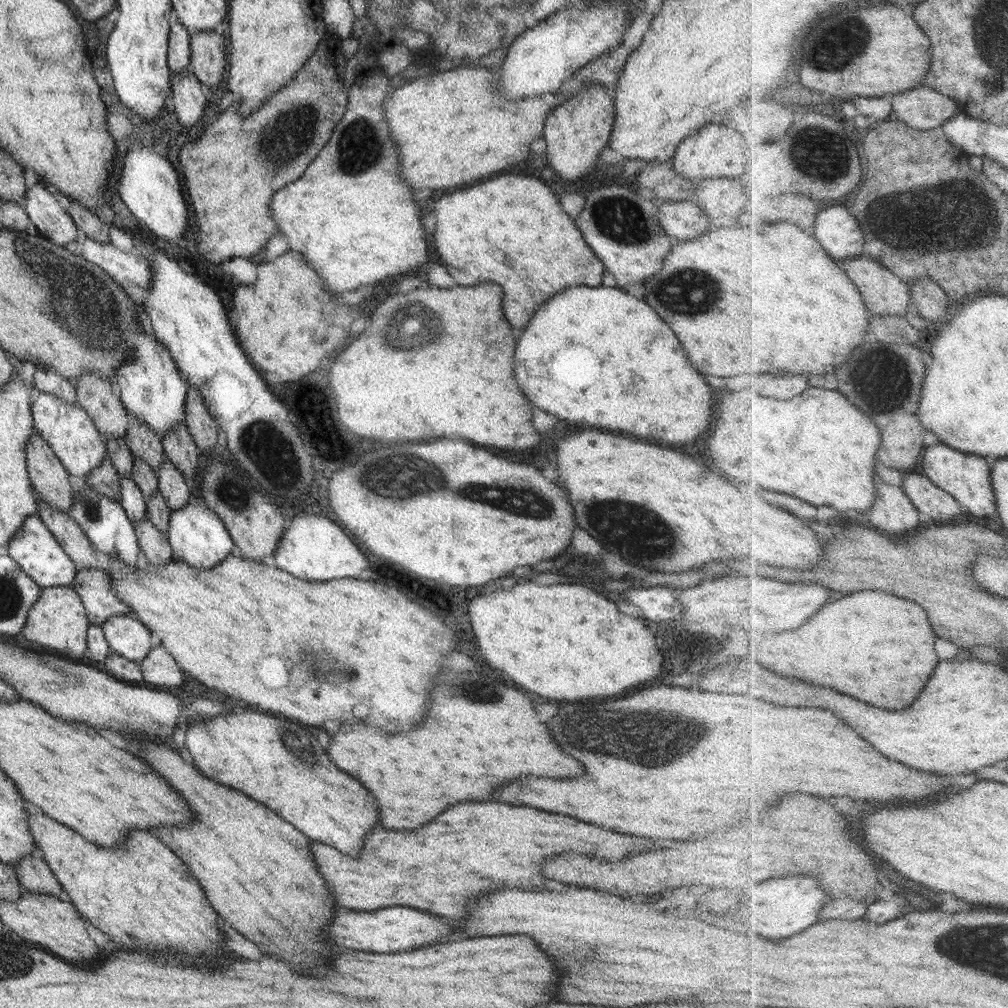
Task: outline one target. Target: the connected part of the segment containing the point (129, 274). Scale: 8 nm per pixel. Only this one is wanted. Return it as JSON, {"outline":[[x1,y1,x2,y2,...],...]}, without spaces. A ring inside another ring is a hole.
{"outline":[[86,235,80,242,79,256,102,268,123,289,136,284,138,288,148,290,151,284,150,260,135,247,125,252,111,242,96,242]]}

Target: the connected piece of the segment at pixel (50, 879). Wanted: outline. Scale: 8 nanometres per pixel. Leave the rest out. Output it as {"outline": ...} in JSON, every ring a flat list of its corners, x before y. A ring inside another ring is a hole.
{"outline":[[26,855,12,867,16,872,19,884,26,892,60,896,63,888,41,855]]}

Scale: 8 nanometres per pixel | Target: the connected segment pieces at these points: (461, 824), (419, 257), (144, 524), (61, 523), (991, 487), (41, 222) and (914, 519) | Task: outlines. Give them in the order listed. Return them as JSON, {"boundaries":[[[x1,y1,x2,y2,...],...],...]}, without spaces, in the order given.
{"boundaries":[[[464,802,464,804,450,806,440,816,436,816,436,820,432,820,424,828,418,828,416,834,412,830,392,832,386,828,372,828,372,832,368,832,364,840,364,848,356,858,338,854,336,848,328,844,320,844,318,841,311,840,310,848,320,874,330,886,337,908,370,912,390,906,410,906,410,908,420,908,422,912,432,912,438,916,448,916,458,920,464,916,466,902,472,894,478,894,484,890,488,892,494,888,542,890,542,882,546,880,538,870,538,864,542,858,574,850,574,852,600,856,612,862,612,860,630,856,634,852,648,850,652,848,652,844,644,838,618,834,592,824,584,824,570,816,540,812,536,808,524,808,524,806,514,808,510,804,500,804,500,802]],[[384,73,358,76,347,92,346,110,333,128,330,141,308,166,306,174,298,182,292,181,276,192,270,204,279,232,288,240,289,250,300,252,307,266,312,266,326,288,336,294,380,282,428,262,428,240,420,222,422,212,414,202,412,192,404,188,398,178,396,150,384,120,384,97,390,89,392,86]],[[148,515,136,523,135,531,139,547,144,551,148,563,160,567,173,560,173,551,168,543,167,535,156,528]],[[40,433,30,435,25,451,28,476,32,487,34,487,38,508,40,508,38,517,56,537,56,541,72,559,78,571,94,569,96,562,98,562,98,551,96,552,96,548,92,546,92,541,88,539,80,525,68,513,72,503,76,501,76,488,72,486,68,470,62,465,56,453,52,451,48,441,42,439]],[[944,442,927,447,923,470,944,490,951,492,964,506,967,514,976,516,999,516,1000,506,996,496,995,477,990,460,985,456,967,453]],[[39,182,28,188,22,205,36,234,61,247,76,240,78,227,74,219,60,206,44,183]],[[876,474,876,506,869,511,871,522,883,532,908,536,924,527,922,511,906,489,885,482]]]}

